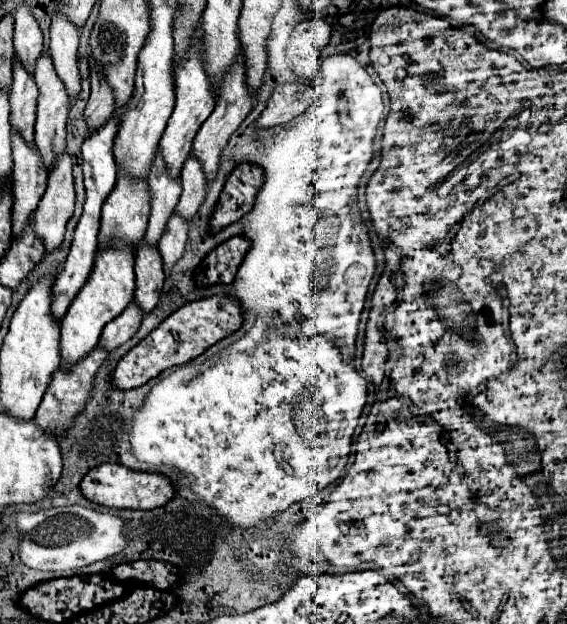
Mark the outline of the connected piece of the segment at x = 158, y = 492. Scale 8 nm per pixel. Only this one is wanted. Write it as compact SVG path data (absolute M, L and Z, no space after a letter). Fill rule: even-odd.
M103 463L91 469L81 481L81 491L89 501L115 509L155 509L175 497L175 487L165 475L133 471L121 463Z

